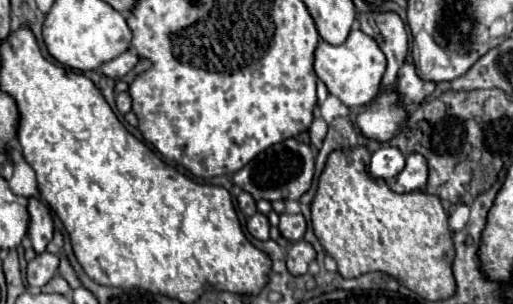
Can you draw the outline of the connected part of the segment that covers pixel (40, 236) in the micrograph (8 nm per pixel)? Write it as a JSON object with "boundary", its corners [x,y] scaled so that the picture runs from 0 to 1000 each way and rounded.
{"boundary":[[[72,648],[57,655],[57,707],[60,707],[60,734],[57,734],[57,786],[64,799],[68,832],[84,832],[92,799],[103,786],[103,720],[96,707],[96,681],[92,668],[84,668]]]}

